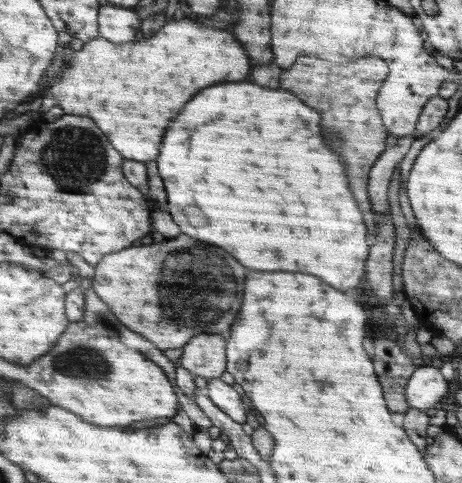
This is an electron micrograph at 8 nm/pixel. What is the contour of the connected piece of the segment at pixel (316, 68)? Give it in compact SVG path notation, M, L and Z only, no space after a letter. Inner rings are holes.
M304 55L304 58L296 59L292 67L282 70L280 75L280 86L284 90L290 90L294 96L300 96L300 100L304 100L304 104L312 104L312 108L316 108L320 112L320 132L324 132L324 140L328 140L328 148L332 148L332 152L336 152L342 162L344 162L344 170L348 172L348 184L352 184L352 196L356 196L356 202L360 204L360 208L364 208L364 224L368 224L368 232L376 232L376 224L374 224L374 212L372 212L372 204L370 204L370 196L366 192L368 186L368 172L375 164L379 156L383 154L387 144L388 134L382 126L382 117L380 116L379 107L376 99L379 98L380 87L384 84L384 79L390 74L386 61L378 55L364 56L362 60L352 60L348 64L334 64L322 58L312 58L312 56Z

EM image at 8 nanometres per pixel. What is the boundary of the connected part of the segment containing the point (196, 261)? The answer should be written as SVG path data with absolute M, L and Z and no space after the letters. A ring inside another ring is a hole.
M182 234L182 236L178 236L178 238L170 240L170 242L164 242L164 244L152 244L152 246L141 245L138 246L138 248L130 247L121 250L121 252L108 255L102 260L102 263L96 267L94 276L96 276L96 278L93 278L93 287L97 293L106 300L110 306L112 306L114 314L116 314L116 316L118 316L118 318L128 326L128 328L132 328L132 330L136 330L136 332L144 334L144 336L146 336L148 340L152 340L158 348L162 350L170 350L170 348L185 348L196 336L201 336L202 334L220 334L228 336L228 332L226 332L226 330L228 330L228 328L232 328L232 324L236 322L236 318L238 318L238 314L240 314L240 296L244 296L244 290L242 290L242 288L244 288L246 268L244 268L244 266L240 266L240 264L238 264L238 260L236 260L232 254L228 254L226 250L216 248L214 244L204 244L204 242L200 242L200 240L192 238L192 236ZM162 272L164 272L164 304L168 304L168 308L162 308L162 306L160 306L162 296L160 296L160 292L158 292L158 286L160 286Z

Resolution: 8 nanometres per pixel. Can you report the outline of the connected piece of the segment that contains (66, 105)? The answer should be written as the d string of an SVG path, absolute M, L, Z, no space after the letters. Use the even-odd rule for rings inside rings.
M194 20L170 22L160 32L146 40L134 40L128 44L114 44L106 38L96 38L85 43L80 51L74 51L74 58L68 62L64 76L58 84L54 84L44 96L44 110L52 110L62 106L66 115L82 114L90 116L100 124L100 128L108 134L112 144L130 160L156 160L160 156L160 146L164 142L166 130L170 122L184 110L184 106L204 88L214 86L218 82L240 82L248 76L250 66L248 58L236 40L236 36L208 28ZM122 138L126 138L126 146L122 146Z

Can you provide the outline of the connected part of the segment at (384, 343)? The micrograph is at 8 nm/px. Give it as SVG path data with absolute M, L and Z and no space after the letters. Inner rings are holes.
M373 337L374 360L376 360L376 374L380 376L380 384L384 384L384 396L388 396L388 408L392 412L406 413L408 406L405 392L408 379L414 374L412 360L402 352L402 346L384 338Z

